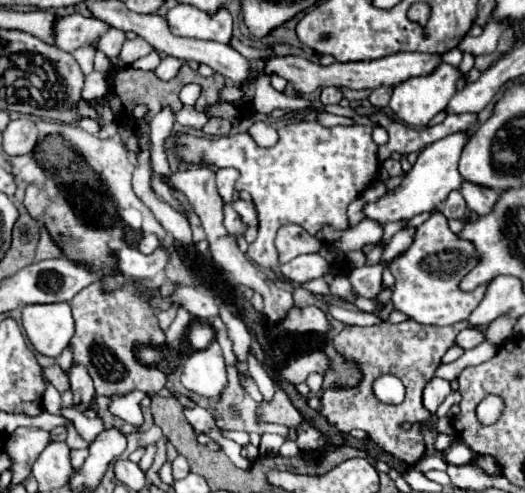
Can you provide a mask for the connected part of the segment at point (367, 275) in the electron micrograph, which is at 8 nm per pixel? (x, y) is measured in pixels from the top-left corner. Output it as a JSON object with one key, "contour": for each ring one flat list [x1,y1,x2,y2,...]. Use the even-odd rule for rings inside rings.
{"contour":[[380,261,372,267,358,267,358,269,352,269,348,273,348,279,354,287,354,291,360,295,360,297,376,297,378,293,368,293,368,291,378,291,378,283,380,283,380,277,382,277,382,271,390,267,392,261]]}

